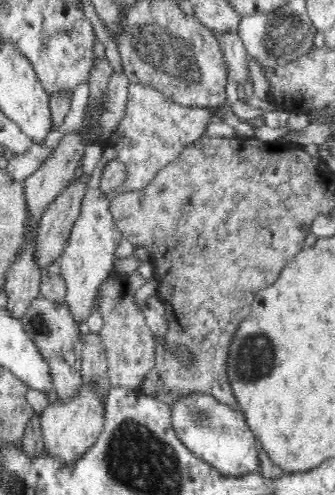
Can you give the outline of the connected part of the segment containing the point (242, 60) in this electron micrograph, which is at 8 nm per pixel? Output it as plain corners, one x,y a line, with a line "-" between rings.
224,30
222,32
224,44
221,45
225,60
232,78
238,83
245,84
249,80
249,55
245,49
243,40
236,30

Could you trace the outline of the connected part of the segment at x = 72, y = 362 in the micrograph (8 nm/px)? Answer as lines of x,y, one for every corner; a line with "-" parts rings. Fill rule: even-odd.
39,295
28,305
21,322
37,352
40,352
44,362
48,363
53,392
57,396
72,396
83,380
81,374
83,338
80,337
78,322
70,306
65,301
56,301

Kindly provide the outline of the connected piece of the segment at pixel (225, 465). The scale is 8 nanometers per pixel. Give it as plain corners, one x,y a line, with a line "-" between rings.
190,393
187,396
176,396
172,405
169,406
168,420
172,425
172,430
176,433
176,437
180,439
180,443
188,448
188,451
194,453
196,457
208,461
220,472
227,473
230,476
240,476
240,474
246,472
259,471
259,456
257,455
259,451
256,447
256,436
245,421
245,416
242,412
236,411
230,406
228,408
226,404
221,403
212,395
200,393
194,395
194,393

